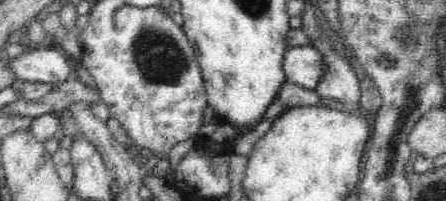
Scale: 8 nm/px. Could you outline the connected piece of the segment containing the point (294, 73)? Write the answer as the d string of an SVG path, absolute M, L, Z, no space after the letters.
M308 43L288 46L282 55L282 70L286 82L314 90L324 75L324 58Z

